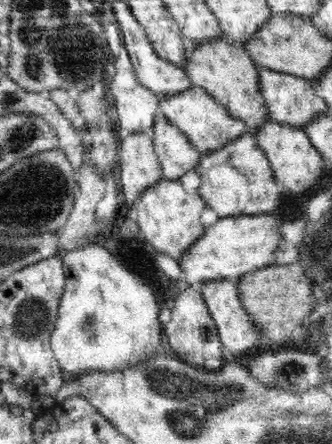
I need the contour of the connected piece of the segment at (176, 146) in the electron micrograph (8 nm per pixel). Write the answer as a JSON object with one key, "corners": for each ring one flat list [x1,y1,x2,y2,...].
{"corners":[[161,111,155,115,152,143,165,179,177,181,187,171,199,167,199,153,188,137,165,117]]}

